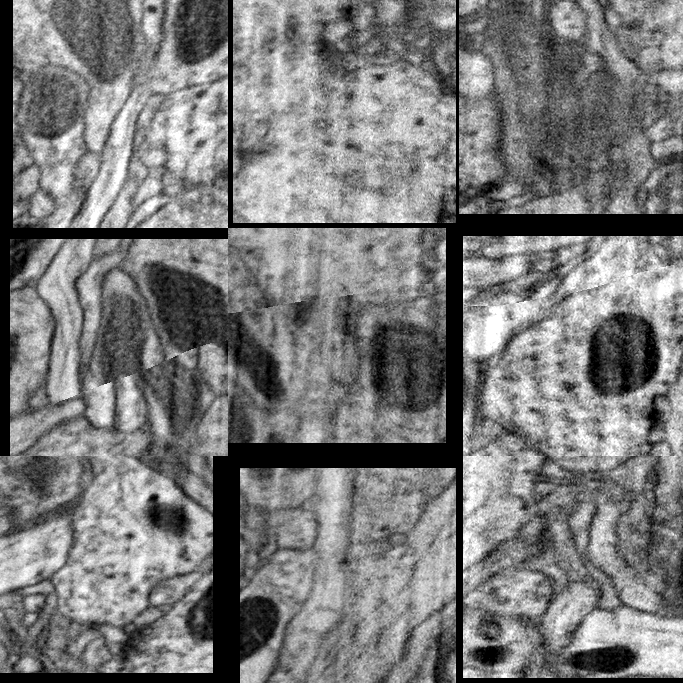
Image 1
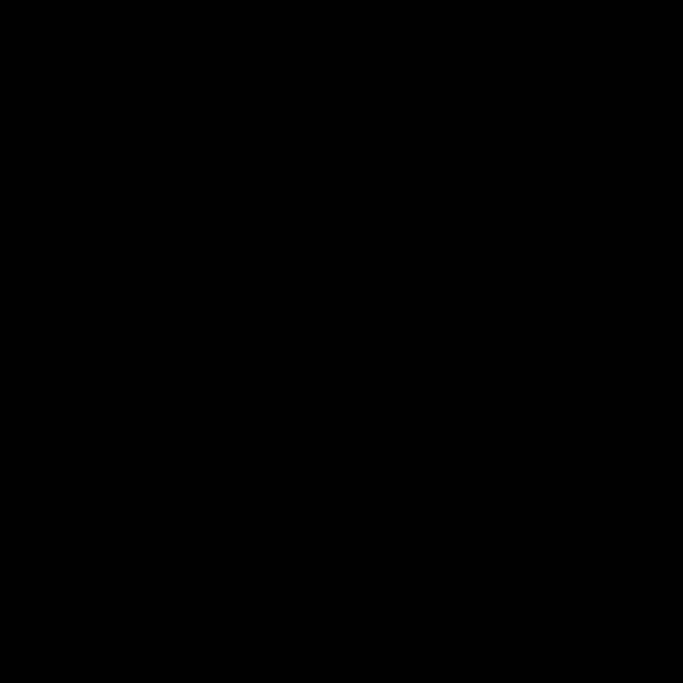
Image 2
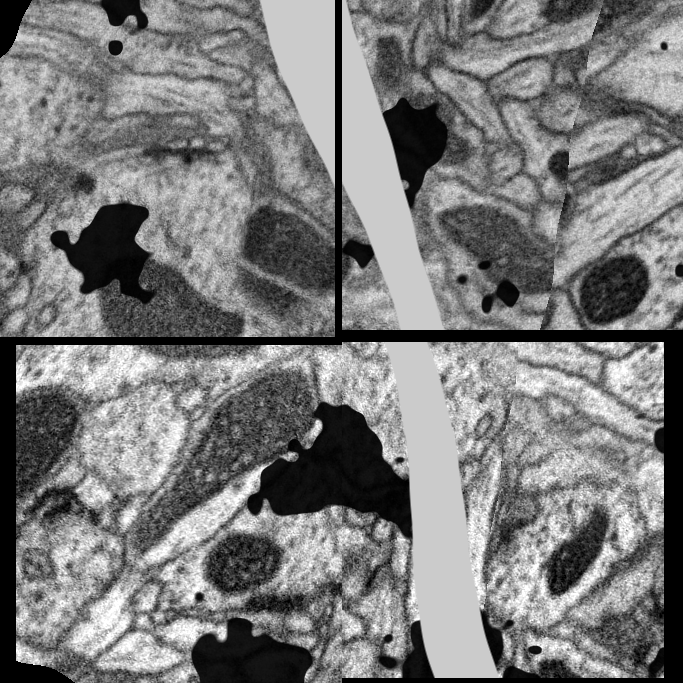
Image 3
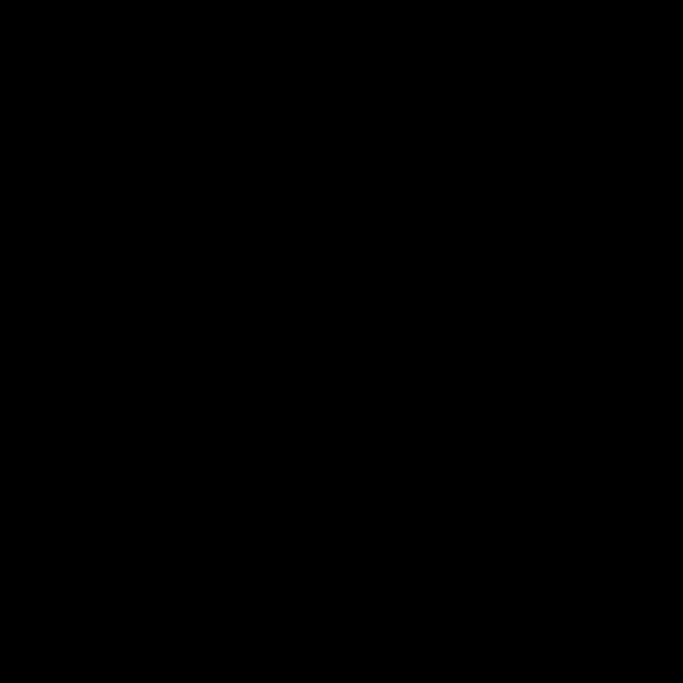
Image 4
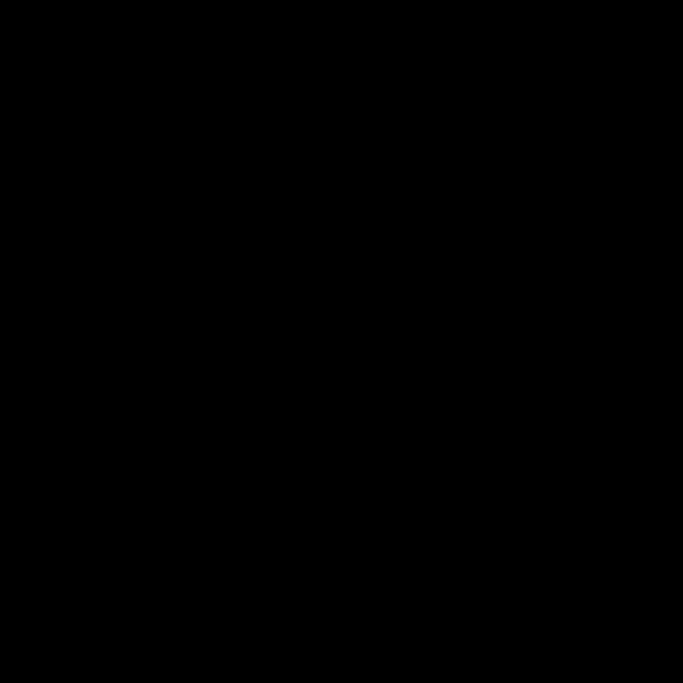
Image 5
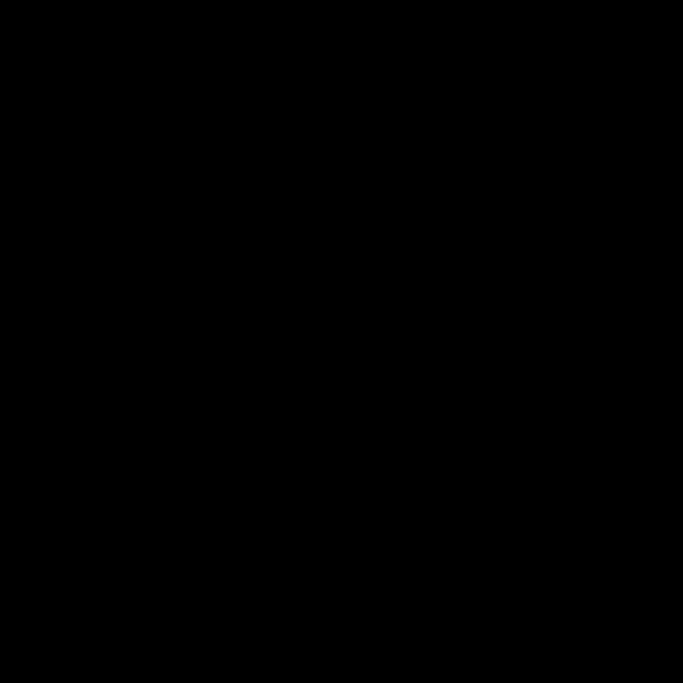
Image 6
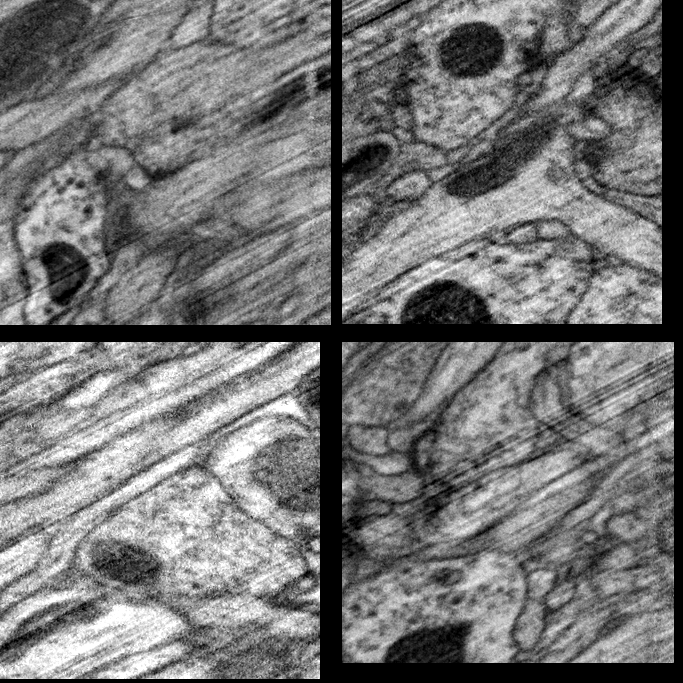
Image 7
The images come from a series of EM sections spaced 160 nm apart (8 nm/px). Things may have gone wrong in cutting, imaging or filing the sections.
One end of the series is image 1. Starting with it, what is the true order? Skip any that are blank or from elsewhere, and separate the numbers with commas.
1, 3, 7

